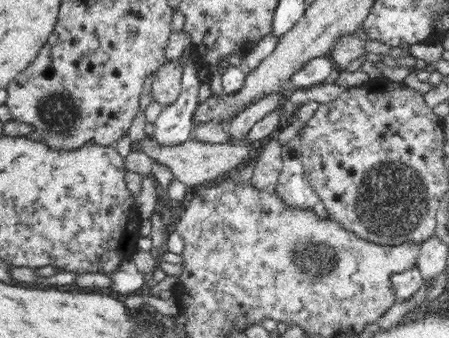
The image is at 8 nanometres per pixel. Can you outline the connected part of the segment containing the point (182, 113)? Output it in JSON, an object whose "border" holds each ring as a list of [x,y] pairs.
{"border":[[[193,64],[185,70],[182,90],[176,102],[163,107],[154,124],[152,138],[164,146],[182,144],[192,138],[192,114],[199,103],[199,87],[202,85]]]}

